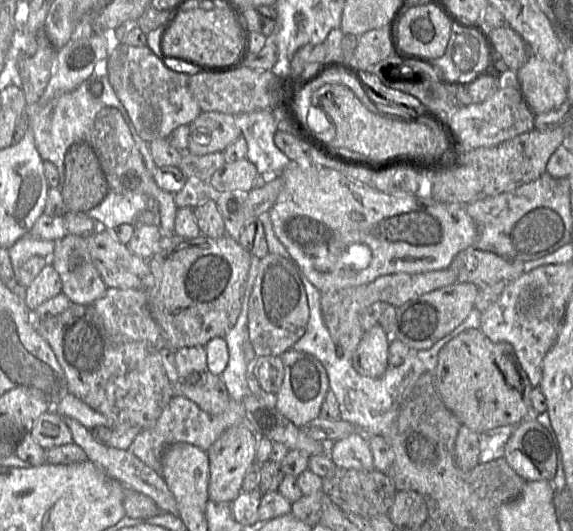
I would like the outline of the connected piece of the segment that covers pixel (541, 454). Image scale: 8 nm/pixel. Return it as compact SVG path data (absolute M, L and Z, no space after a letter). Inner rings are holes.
M526 418L517 425L505 445L505 460L510 467L525 480L552 483L556 474L557 443L552 440L548 430L536 419Z

